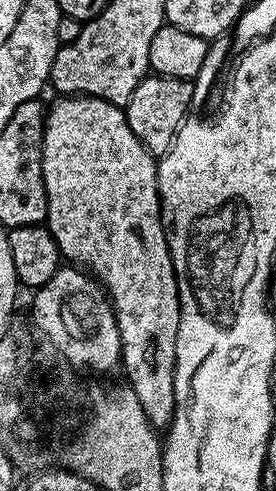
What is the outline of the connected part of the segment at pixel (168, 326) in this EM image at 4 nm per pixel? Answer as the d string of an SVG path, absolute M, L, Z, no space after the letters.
M61 94L53 105L48 105L45 113L45 133L41 143L41 165L43 166L43 186L47 194L47 227L49 233L55 238L62 257L70 265L84 270L94 281L97 280L105 287L109 295L111 311L121 339L120 367L125 367L125 376L128 387L135 390L135 398L139 398L139 406L143 406L143 414L147 414L149 423L154 429L161 430L168 425L173 418L173 370L175 368L175 342L179 330L179 286L173 259L169 253L169 243L165 237L165 223L161 220L161 195L157 189L157 165L153 153L147 150L147 146L131 130L131 126L125 117L124 107L107 102L103 98L94 96L78 96L76 94Z

